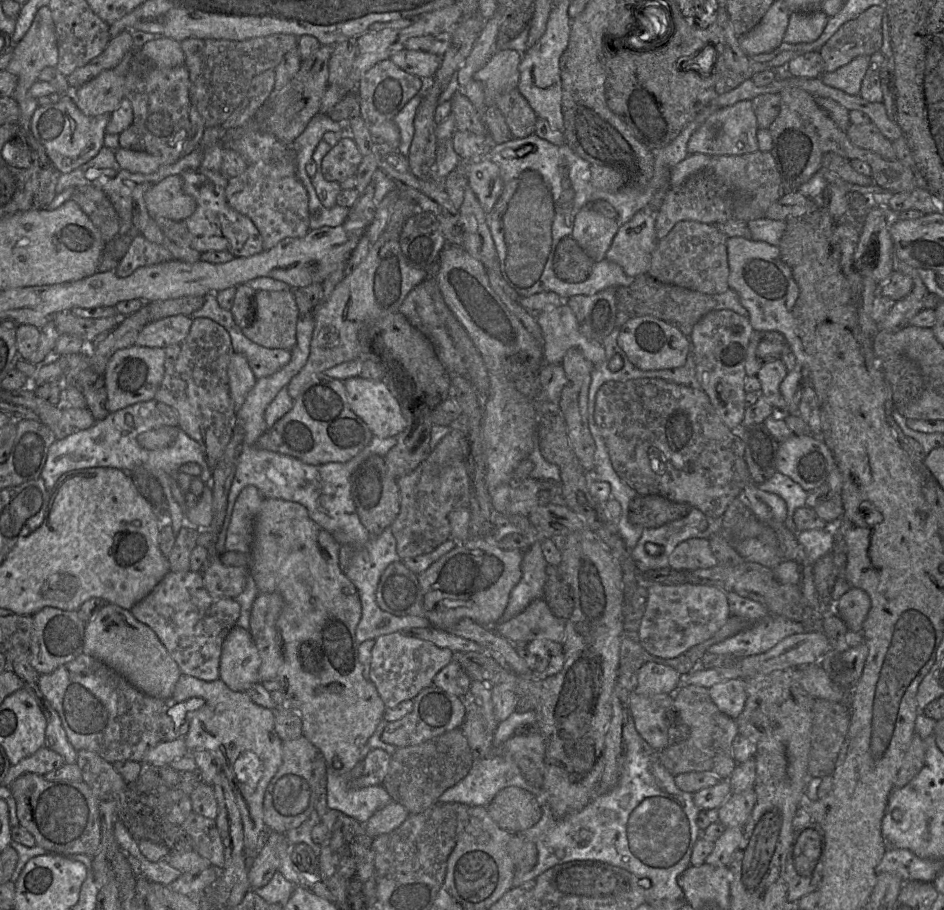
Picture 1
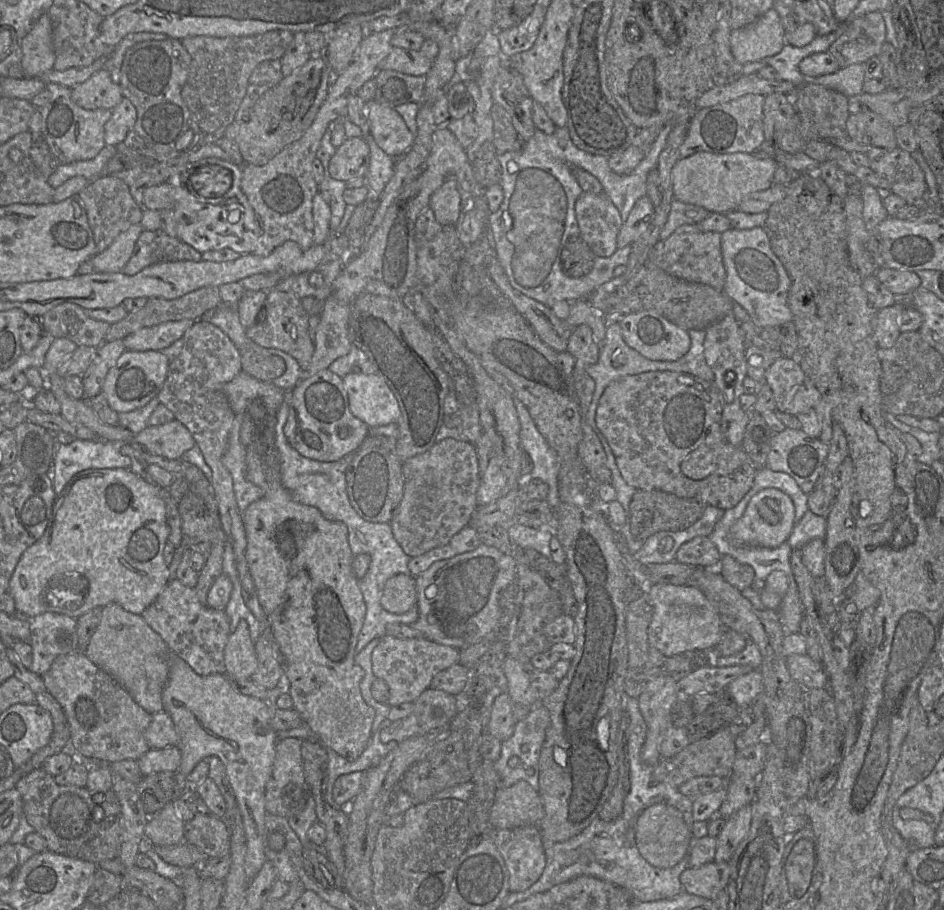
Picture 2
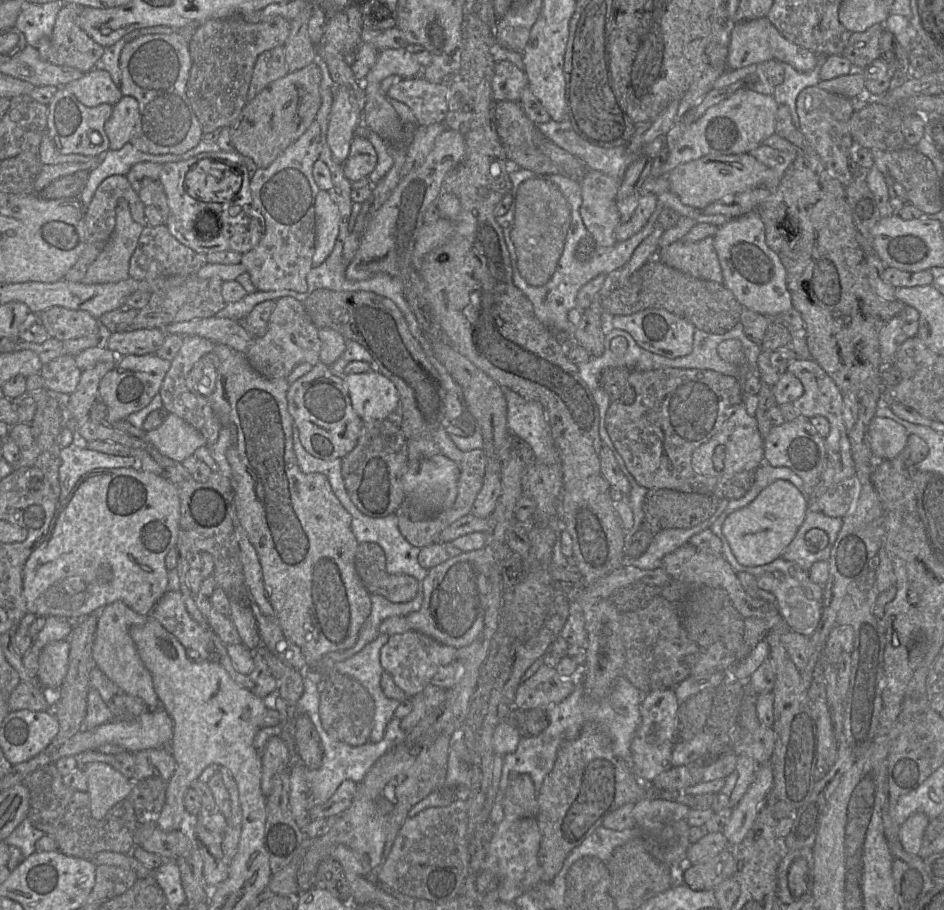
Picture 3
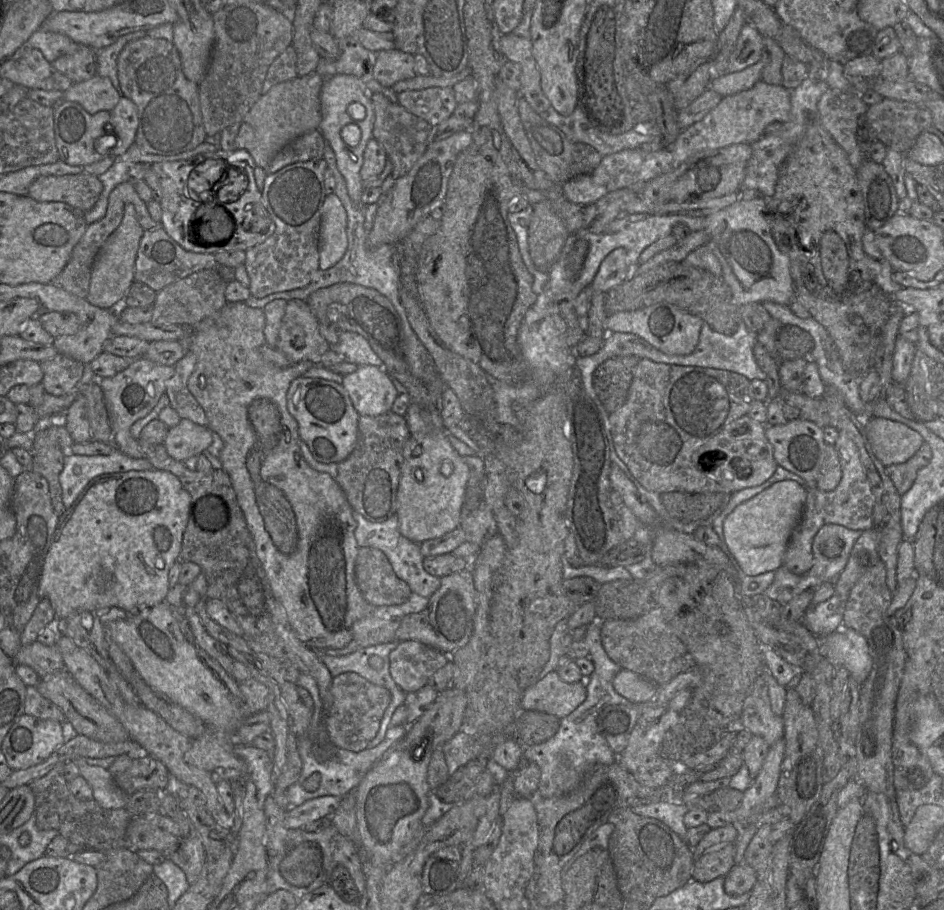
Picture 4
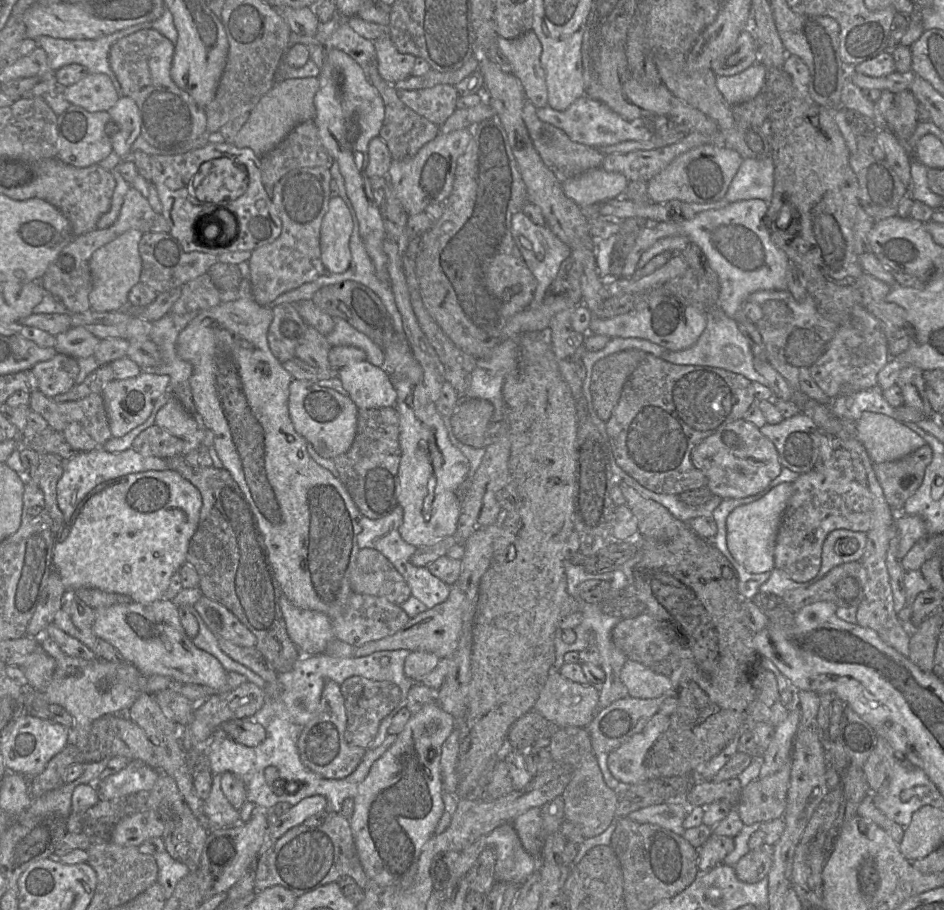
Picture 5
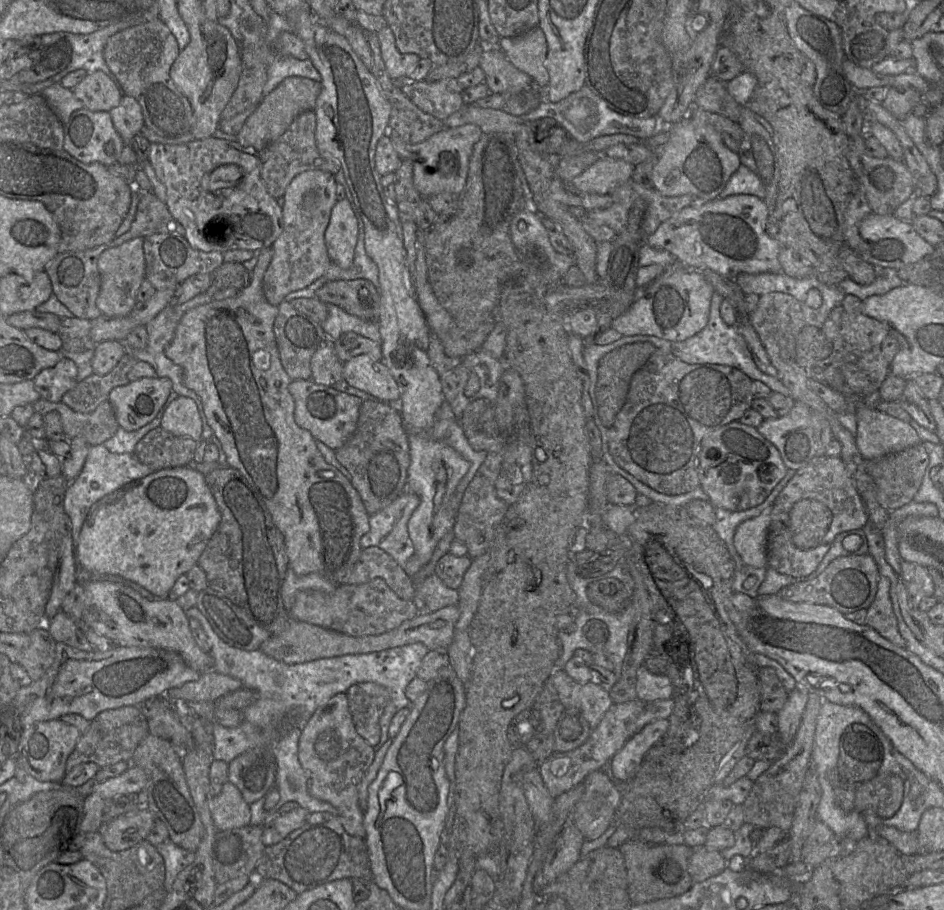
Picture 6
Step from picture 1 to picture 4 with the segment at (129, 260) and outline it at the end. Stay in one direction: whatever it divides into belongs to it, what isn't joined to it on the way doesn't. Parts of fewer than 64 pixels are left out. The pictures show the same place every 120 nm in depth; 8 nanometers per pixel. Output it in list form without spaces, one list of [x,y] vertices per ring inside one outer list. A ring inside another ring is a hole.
[[[159,226],[144,231],[137,252],[134,268],[134,281],[143,283],[155,292],[166,286],[202,270],[215,270],[217,262],[213,254],[189,252],[183,249]]]

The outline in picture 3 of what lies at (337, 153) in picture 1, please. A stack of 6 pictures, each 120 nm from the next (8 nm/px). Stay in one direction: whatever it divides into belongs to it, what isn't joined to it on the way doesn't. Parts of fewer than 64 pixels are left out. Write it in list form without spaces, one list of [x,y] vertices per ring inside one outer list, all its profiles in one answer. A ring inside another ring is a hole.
[[[355,136],[347,159],[342,164],[345,177],[351,182],[368,177],[378,162],[377,152],[372,143],[364,137]]]

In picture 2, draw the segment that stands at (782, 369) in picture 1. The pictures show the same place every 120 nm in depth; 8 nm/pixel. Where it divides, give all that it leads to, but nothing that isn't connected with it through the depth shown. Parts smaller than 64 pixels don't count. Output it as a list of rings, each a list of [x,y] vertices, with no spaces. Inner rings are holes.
[[[783,357],[773,363],[766,370],[764,383],[772,390],[776,401],[776,411],[798,415],[804,411],[815,409],[822,425],[822,432],[819,439],[829,445],[834,424],[831,408],[823,400],[822,395],[814,383],[804,373],[796,358]]]

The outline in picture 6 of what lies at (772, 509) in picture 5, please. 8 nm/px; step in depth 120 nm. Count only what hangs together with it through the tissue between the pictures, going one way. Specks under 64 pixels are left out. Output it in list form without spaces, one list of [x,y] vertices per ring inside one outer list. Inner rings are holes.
[[[771,507],[760,515],[745,520],[735,530],[733,545],[744,565],[766,568],[765,546],[770,523]]]

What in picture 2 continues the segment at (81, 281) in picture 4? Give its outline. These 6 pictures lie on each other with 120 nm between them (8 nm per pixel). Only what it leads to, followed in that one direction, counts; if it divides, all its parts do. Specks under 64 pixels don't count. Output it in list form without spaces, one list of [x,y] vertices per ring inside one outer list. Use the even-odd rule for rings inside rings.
[[[101,175],[90,180],[77,196],[84,205],[96,244],[96,253],[104,251],[120,233],[130,226],[141,223],[144,208],[135,202],[130,194],[129,186],[119,178]]]

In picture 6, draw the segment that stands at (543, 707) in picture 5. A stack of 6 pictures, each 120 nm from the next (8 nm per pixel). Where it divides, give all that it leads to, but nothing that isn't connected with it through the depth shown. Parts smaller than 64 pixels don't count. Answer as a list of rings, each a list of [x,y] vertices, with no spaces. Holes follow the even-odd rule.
[[[555,669],[547,681],[552,684],[564,709],[578,709],[591,730],[613,704],[607,689],[593,682],[579,683],[563,669]]]

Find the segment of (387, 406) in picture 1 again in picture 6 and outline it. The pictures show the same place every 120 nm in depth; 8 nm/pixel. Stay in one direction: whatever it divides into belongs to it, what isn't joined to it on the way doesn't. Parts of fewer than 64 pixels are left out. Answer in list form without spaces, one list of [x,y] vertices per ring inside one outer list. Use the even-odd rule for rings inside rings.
[[[367,354],[357,355],[343,363],[343,380],[379,401],[398,404],[399,388],[396,381],[382,361],[376,361]]]

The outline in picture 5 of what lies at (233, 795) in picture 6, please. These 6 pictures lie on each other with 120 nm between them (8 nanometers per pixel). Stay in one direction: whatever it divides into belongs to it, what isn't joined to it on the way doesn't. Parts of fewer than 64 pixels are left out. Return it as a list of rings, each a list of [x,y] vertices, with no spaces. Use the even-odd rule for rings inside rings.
[[[213,775],[209,797],[203,801],[203,811],[212,828],[227,828],[240,823],[240,811],[228,801],[221,789],[221,776]]]

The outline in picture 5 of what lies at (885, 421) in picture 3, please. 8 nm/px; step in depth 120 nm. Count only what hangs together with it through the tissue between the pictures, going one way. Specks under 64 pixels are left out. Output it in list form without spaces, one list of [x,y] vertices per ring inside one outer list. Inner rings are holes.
[[[863,412],[856,428],[857,439],[873,463],[900,459],[926,445],[918,434],[880,413]]]

